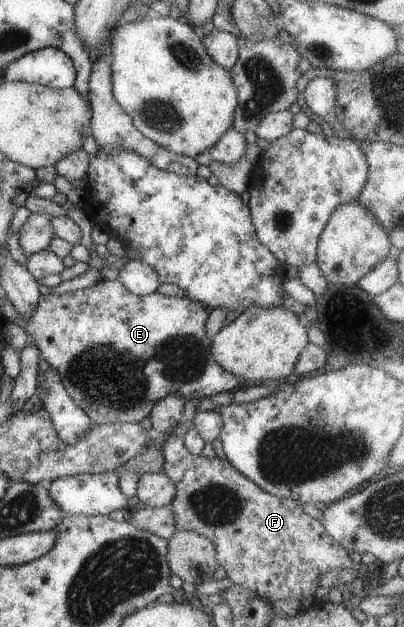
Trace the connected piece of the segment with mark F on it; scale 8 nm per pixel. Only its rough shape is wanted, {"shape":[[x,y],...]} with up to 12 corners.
{"shape":[[158,437],[177,529],[234,585],[314,599],[356,563],[300,503]]}

